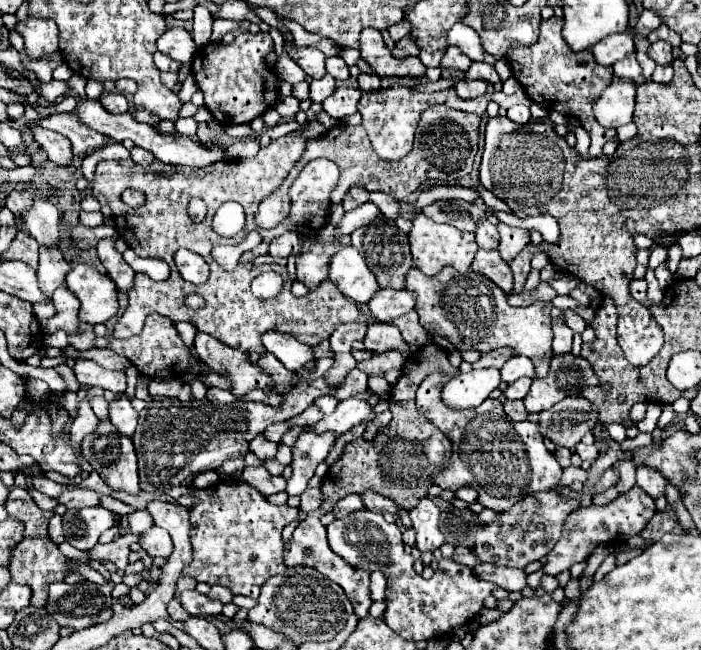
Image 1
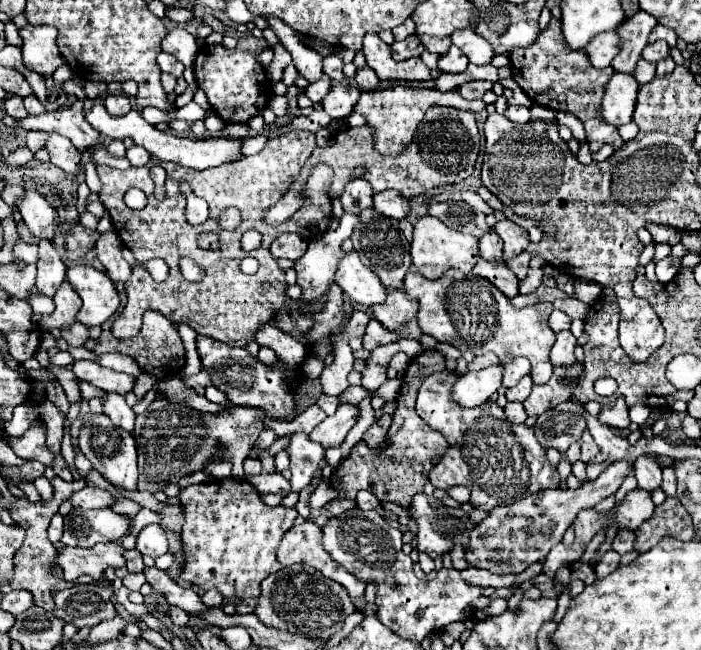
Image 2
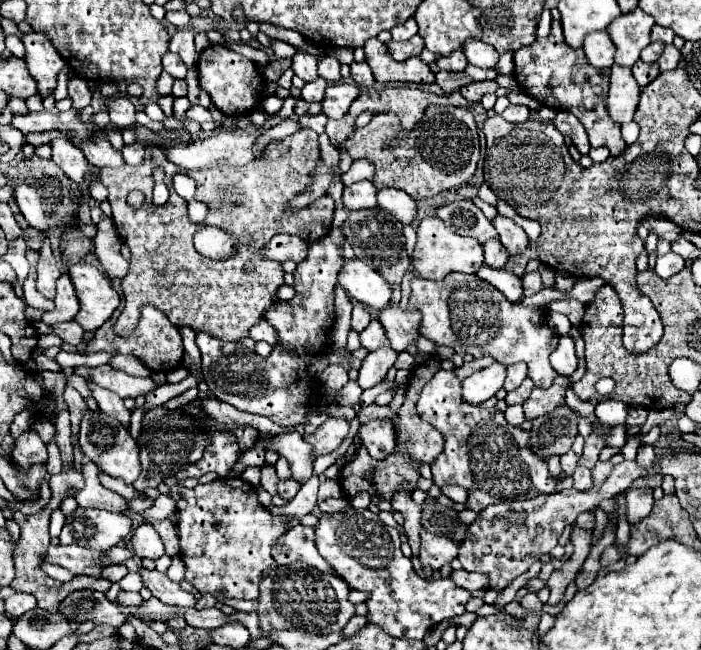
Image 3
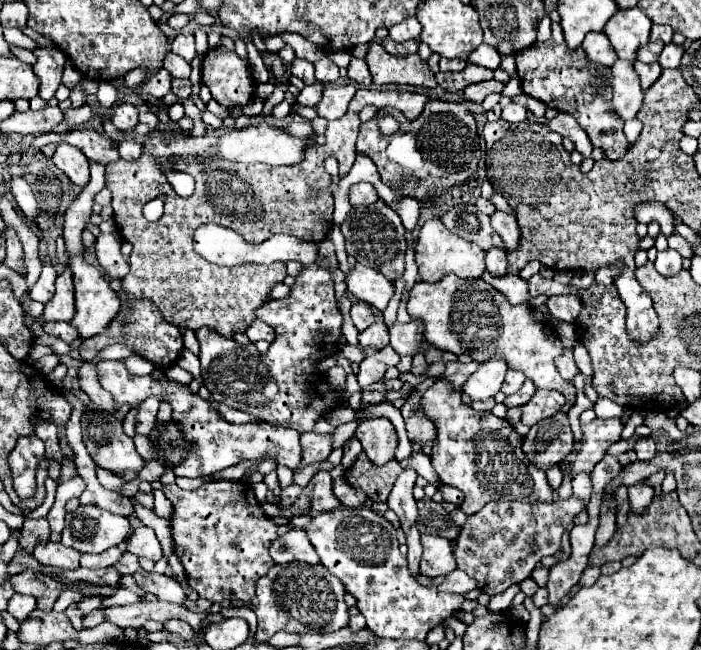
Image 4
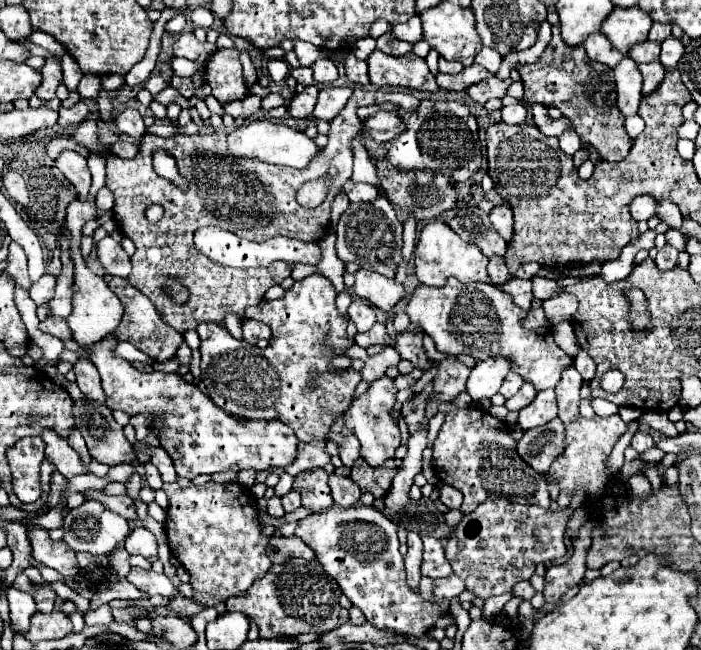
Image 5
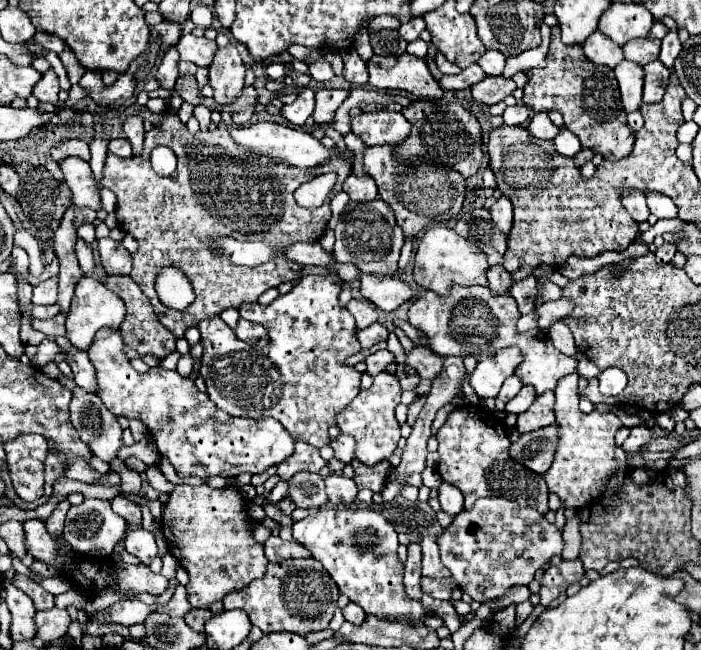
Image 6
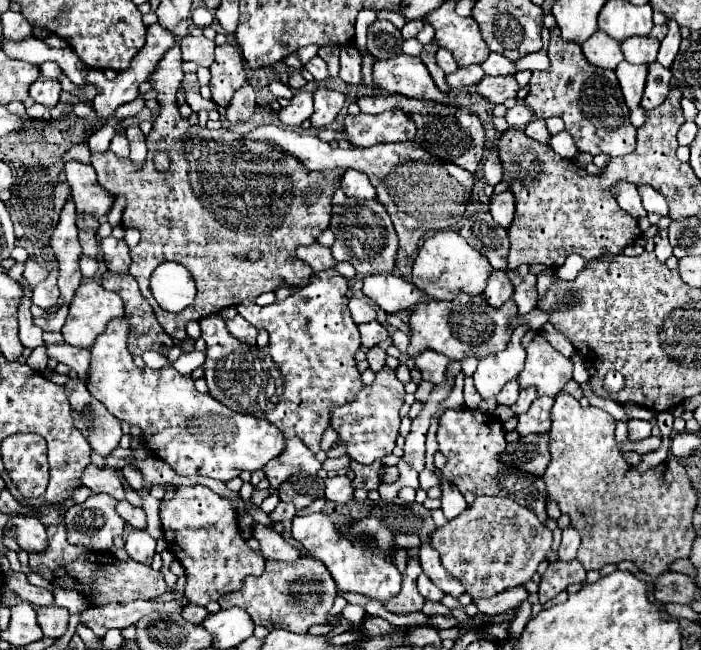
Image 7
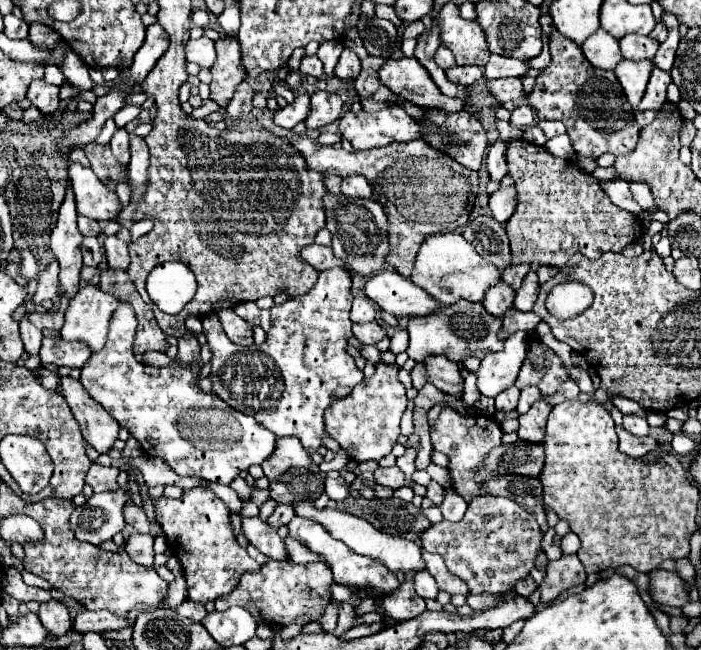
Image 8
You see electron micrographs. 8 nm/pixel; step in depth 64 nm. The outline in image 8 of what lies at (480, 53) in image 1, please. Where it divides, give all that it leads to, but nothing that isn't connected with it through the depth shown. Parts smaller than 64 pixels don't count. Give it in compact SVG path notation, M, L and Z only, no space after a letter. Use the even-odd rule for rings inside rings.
M492 54L488 64L484 66L484 76L494 80L494 78L508 78L508 76L524 76L528 70L528 64L522 60L514 60L514 58L506 58L500 54Z

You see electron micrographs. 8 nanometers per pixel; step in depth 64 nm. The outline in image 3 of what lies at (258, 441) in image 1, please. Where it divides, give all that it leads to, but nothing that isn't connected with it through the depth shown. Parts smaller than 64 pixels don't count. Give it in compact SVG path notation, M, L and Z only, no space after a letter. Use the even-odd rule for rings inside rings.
M264 464L262 468L262 488L270 494L276 494L276 482L278 482L278 476L276 476L276 470L272 464Z

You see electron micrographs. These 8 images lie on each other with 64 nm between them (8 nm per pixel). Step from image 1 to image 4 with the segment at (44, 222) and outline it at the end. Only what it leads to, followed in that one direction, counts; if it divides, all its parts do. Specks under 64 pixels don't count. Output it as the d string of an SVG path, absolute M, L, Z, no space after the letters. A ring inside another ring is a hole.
M12 178L10 180L10 190L12 190L12 194L16 198L16 204L22 210L22 214L30 222L36 222L36 218L38 218L38 202L36 202L36 196L34 196L32 188L26 184L26 180L24 178Z

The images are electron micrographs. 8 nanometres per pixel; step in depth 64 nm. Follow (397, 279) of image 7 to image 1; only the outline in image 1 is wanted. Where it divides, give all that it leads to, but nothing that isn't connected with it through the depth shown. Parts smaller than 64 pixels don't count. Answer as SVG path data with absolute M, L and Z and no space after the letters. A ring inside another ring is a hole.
M340 246L340 250L332 256L328 278L346 298L352 298L358 304L366 304L378 290L376 278L352 246Z

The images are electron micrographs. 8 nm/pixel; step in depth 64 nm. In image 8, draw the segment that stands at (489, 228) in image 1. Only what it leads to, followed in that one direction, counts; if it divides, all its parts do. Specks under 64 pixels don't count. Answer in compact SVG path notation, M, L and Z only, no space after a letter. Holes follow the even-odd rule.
M498 280L492 288L488 288L486 296L484 296L484 308L494 314L494 316L502 316L508 308L512 308L512 300L514 300L514 290L504 282Z

